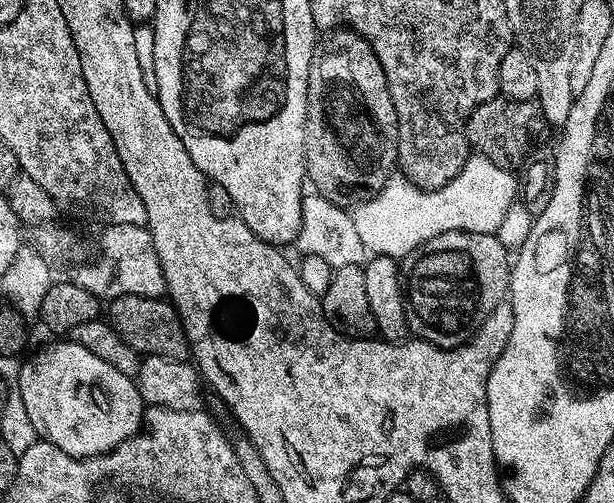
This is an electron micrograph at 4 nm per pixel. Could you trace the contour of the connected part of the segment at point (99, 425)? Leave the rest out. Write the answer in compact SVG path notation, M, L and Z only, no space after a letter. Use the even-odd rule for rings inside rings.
M55 339L48 347L47 353L39 349L18 370L19 401L23 404L26 424L35 428L40 438L52 441L58 449L64 449L74 457L96 457L102 453L113 451L126 441L129 435L134 435L144 428L143 415L145 402L139 394L138 384L127 377L117 367L109 367L97 355L85 351L76 341L70 339Z

